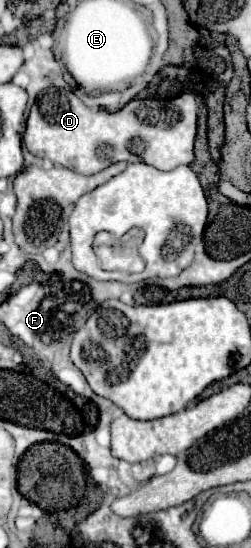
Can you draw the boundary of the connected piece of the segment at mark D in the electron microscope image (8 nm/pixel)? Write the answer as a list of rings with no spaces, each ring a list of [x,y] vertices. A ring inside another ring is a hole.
[[[45,89],[33,103],[23,143],[35,157],[47,157],[53,165],[67,167],[79,175],[95,175],[105,167],[127,161],[147,163],[159,171],[171,171],[193,161],[193,139],[197,123],[195,93],[183,93],[175,99],[133,99],[123,109],[109,113],[89,109],[71,89]]]

